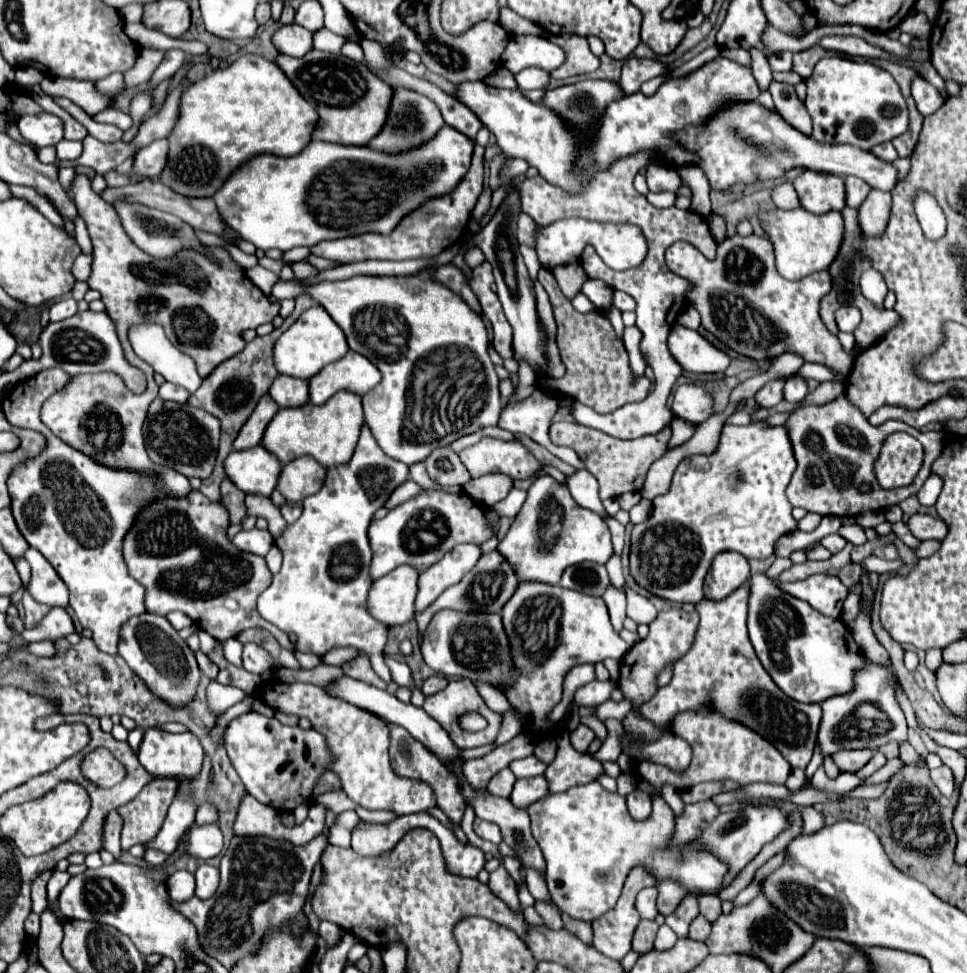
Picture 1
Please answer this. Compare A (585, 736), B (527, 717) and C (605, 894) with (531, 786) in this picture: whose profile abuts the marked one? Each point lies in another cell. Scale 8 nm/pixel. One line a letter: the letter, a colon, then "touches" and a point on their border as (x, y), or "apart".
A: apart
B: apart
C: touches (536, 801)

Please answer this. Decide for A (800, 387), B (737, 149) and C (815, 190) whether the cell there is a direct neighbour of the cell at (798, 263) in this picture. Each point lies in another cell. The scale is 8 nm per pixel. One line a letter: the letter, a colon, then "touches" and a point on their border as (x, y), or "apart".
A: apart
B: apart
C: touches (820, 213)

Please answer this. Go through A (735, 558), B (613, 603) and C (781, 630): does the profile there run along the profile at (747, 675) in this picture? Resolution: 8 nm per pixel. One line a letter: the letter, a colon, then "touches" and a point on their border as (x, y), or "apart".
A: touches (728, 594)
B: apart
C: touches (760, 660)

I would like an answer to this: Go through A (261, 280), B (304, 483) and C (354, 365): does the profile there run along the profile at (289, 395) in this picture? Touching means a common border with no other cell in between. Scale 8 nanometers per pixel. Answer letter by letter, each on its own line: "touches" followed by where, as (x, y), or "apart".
A: apart
B: apart
C: touches (308, 391)

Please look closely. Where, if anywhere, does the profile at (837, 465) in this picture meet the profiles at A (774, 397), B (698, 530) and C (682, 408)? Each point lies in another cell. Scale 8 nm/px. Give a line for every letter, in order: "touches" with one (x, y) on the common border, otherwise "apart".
A: apart
B: touches (795, 465)
C: apart

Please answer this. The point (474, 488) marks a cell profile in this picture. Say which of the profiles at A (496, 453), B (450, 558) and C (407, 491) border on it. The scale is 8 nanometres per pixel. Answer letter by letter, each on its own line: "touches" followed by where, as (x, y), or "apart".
A: touches (494, 472)
B: apart
C: apart

